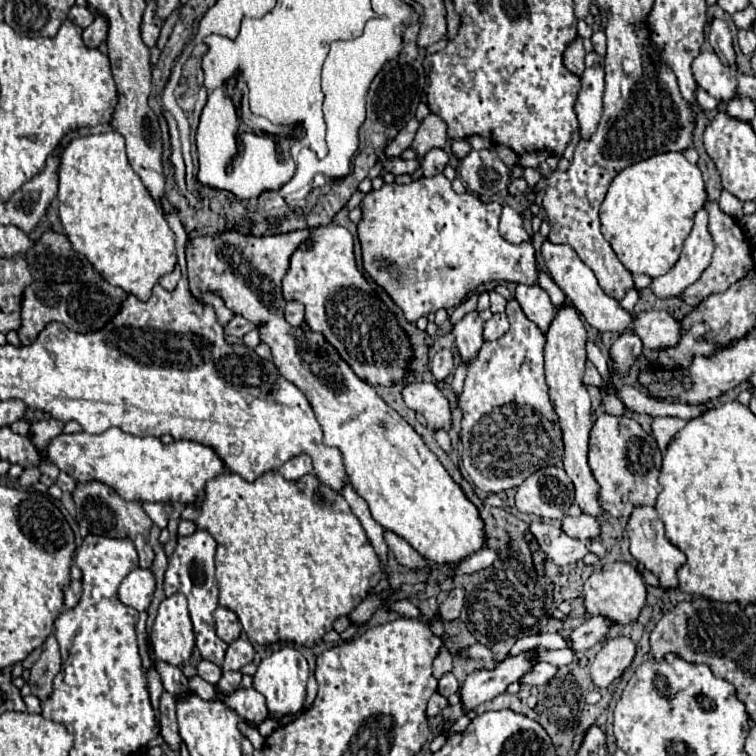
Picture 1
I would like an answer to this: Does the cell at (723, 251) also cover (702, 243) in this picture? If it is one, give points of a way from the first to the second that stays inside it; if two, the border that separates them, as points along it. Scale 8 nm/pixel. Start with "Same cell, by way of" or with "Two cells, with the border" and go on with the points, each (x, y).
Two cells, with the border (694, 283), (698, 281), (704, 270), (708, 268), (714, 253), (712, 237), (708, 230), (707, 210), (705, 209)

